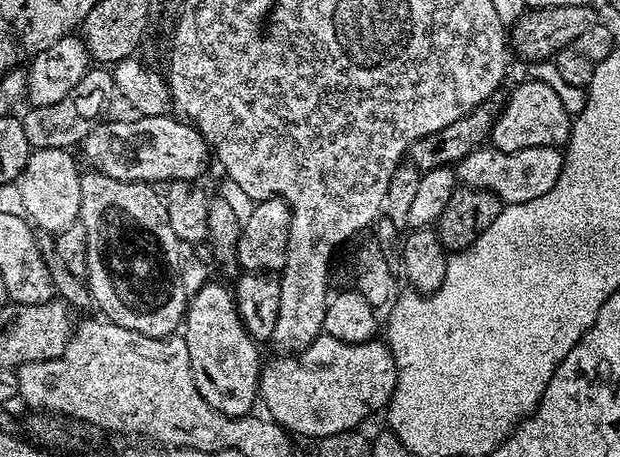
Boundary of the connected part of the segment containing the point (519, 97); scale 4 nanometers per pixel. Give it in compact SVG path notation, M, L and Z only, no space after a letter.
M534 79L519 82L518 85L495 119L489 142L497 151L519 151L525 147L561 148L570 138L572 116L565 111L556 90Z

